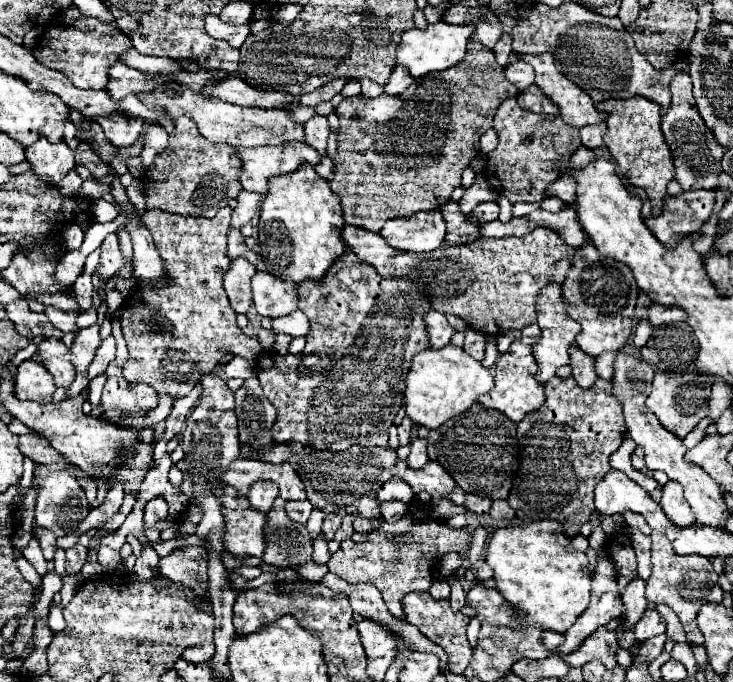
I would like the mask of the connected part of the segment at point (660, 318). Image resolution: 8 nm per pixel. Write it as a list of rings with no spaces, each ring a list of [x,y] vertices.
[[[650,305],[650,323],[652,325],[662,325],[666,321],[684,321],[686,313],[672,313],[672,307],[664,307],[664,305]]]

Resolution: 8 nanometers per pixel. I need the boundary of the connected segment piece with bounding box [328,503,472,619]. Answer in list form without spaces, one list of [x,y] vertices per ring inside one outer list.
[[[408,503],[408,511],[398,523],[380,523],[378,529],[368,533],[368,541],[364,543],[354,543],[352,539],[342,541],[340,549],[328,561],[330,573],[338,575],[340,579],[348,583],[374,585],[382,593],[388,611],[398,619],[404,617],[400,599],[404,599],[408,593],[426,593],[430,589],[434,579],[432,563],[450,551],[466,553],[472,541],[470,527],[454,529],[444,521],[422,521],[414,517],[416,509],[420,509],[416,503]]]

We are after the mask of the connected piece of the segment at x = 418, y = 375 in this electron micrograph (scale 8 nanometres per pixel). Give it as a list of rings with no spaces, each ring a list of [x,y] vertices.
[[[446,345],[444,349],[426,349],[424,353],[418,353],[412,361],[412,369],[406,379],[406,391],[404,391],[404,405],[406,415],[428,429],[438,429],[448,419],[468,411],[480,395],[490,393],[494,387],[492,373],[482,367],[480,361],[470,357],[462,347]]]

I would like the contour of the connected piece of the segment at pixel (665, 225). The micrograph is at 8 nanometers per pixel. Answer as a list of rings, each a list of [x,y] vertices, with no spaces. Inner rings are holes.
[[[678,193],[674,197],[664,197],[664,209],[660,217],[646,217],[648,229],[658,237],[660,243],[672,245],[684,235],[700,231],[700,227],[710,219],[714,209],[714,193]]]

